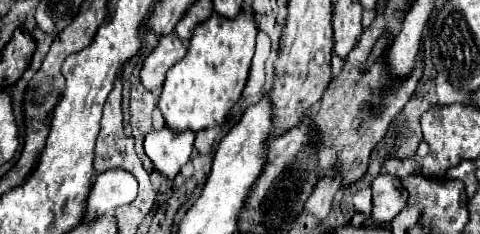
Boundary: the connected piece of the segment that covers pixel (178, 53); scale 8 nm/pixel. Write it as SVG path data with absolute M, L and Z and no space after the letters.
M176 34L162 36L158 46L150 52L150 56L144 60L140 80L146 90L162 88L166 80L166 72L184 58L188 48L182 44L182 40Z

